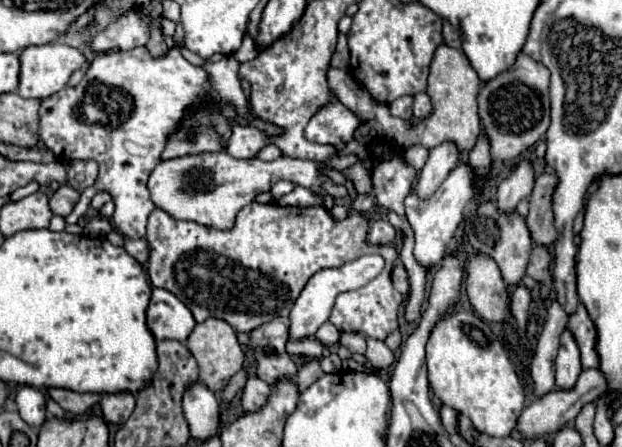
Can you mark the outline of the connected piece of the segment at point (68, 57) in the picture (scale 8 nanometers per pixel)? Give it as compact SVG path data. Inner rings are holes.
M49 43L45 47L27 47L23 53L21 53L21 81L19 81L19 95L21 97L27 97L27 99L37 99L37 101L43 101L47 97L51 97L53 93L61 91L71 73L81 69L83 65L87 63L87 57L75 49L75 47L69 47L65 43Z

